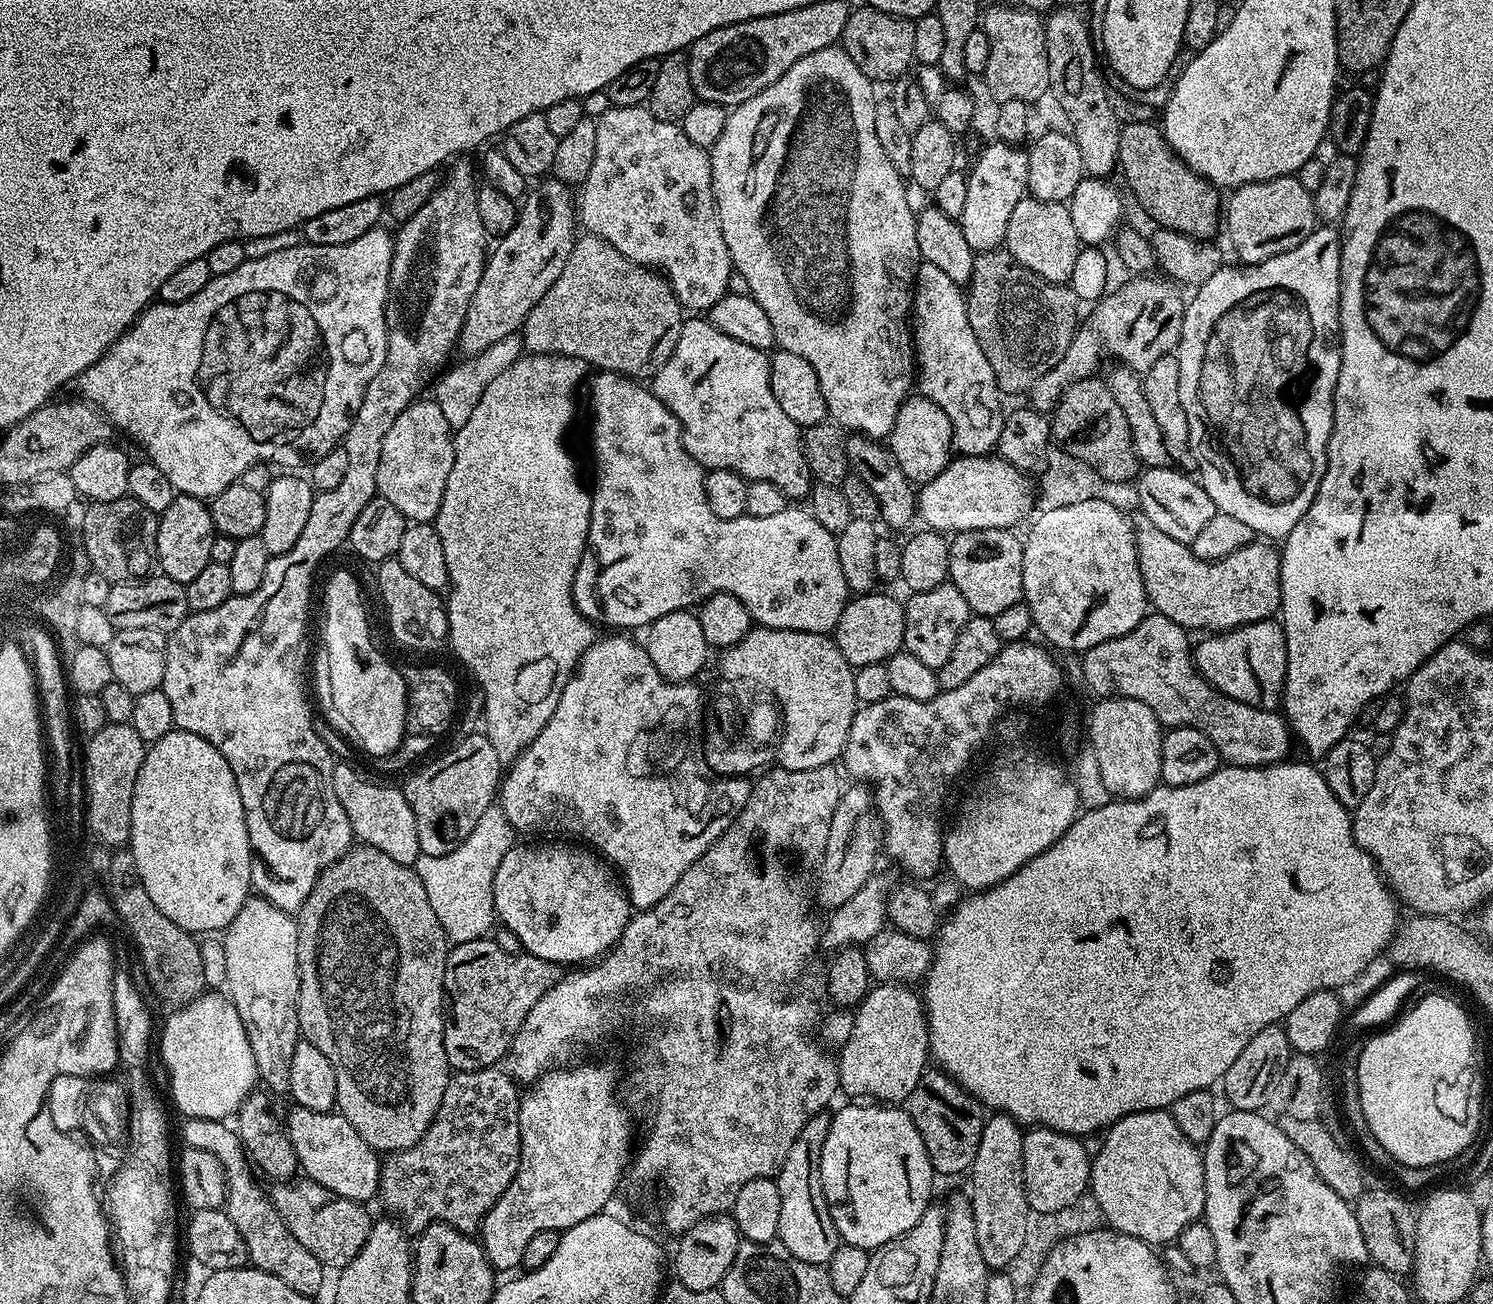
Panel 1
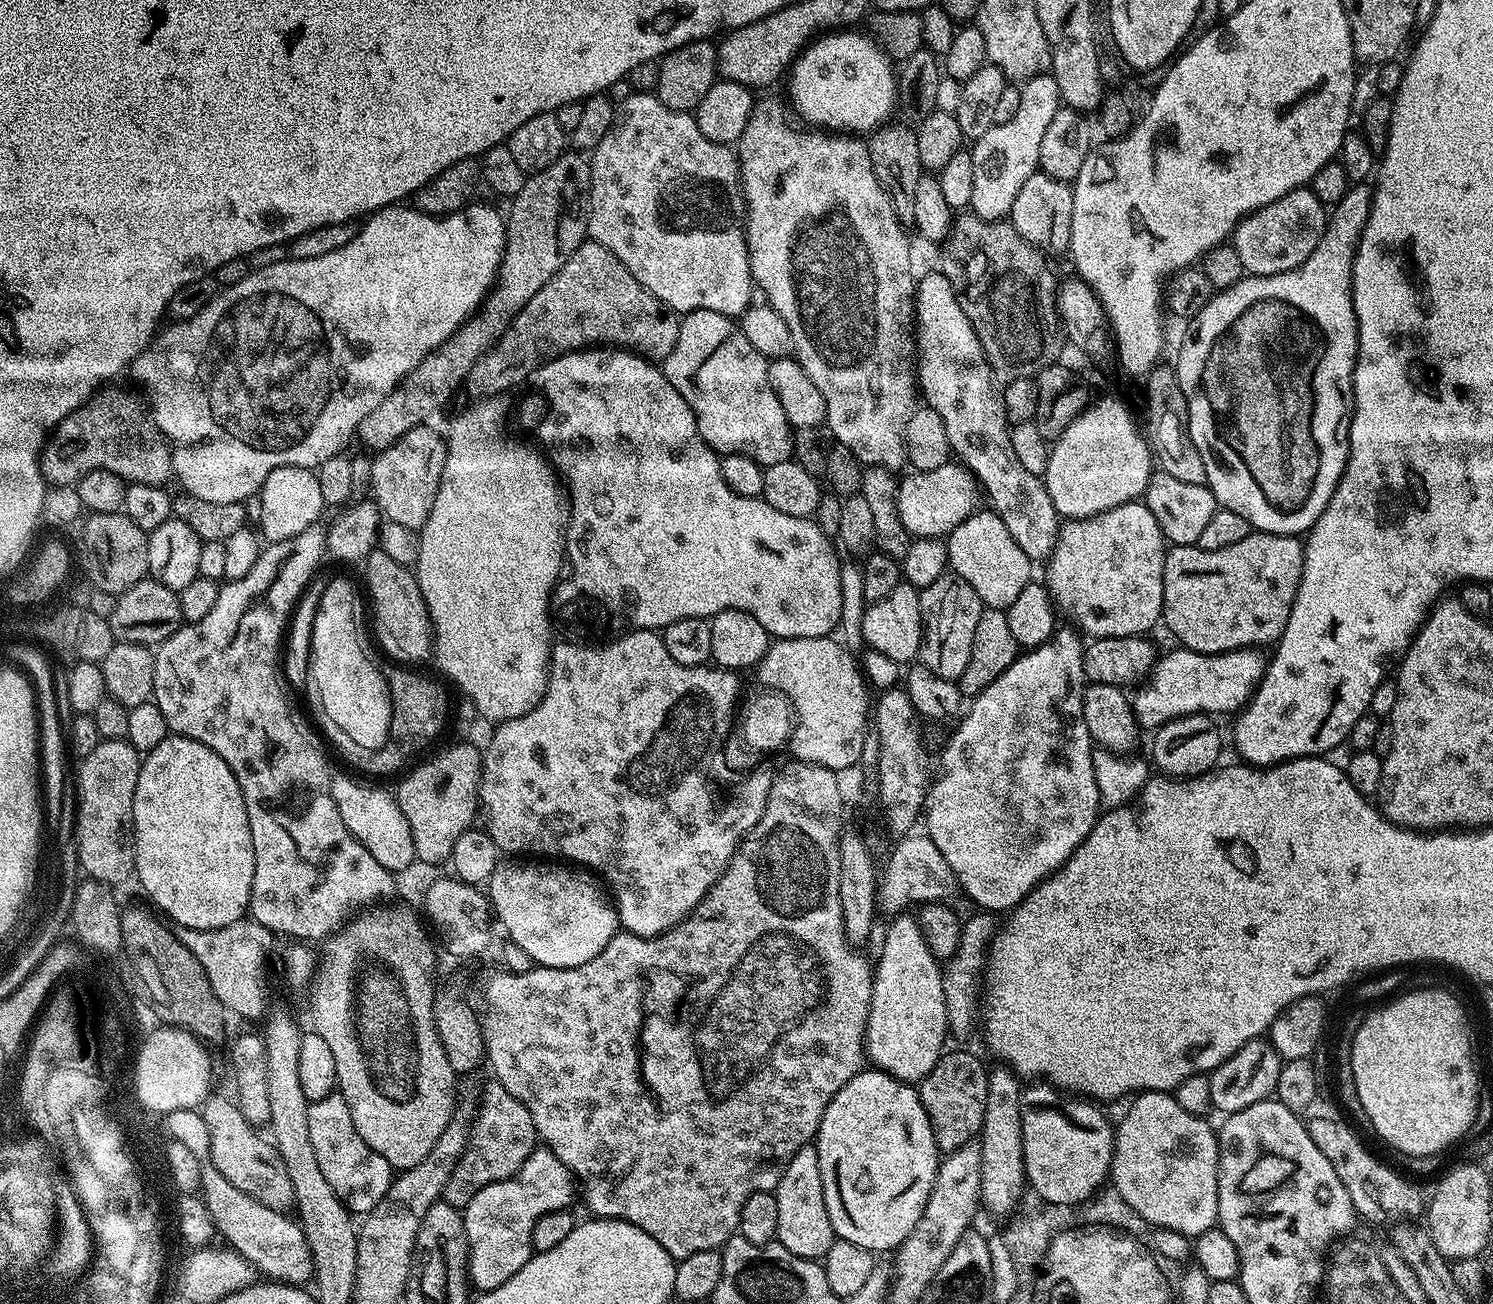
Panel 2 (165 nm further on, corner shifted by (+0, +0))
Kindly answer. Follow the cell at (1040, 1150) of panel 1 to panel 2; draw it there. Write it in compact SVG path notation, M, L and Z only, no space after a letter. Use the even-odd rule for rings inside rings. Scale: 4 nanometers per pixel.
M1032 1082L1032 1084L1023 1089L1022 1096L1025 1101L1036 1100L1036 1104L1025 1103L1020 1110L1020 1117L1022 1118L1022 1150L1024 1151L1024 1178L1027 1187L1037 1192L1042 1199L1045 1200L1045 1205L1048 1206L1060 1206L1056 1204L1080 1204L1083 1205L1085 1202L1091 1201L1093 1197L1097 1195L1105 1187L1106 1181L1109 1179L1112 1171L1112 1151L1116 1145L1116 1138L1114 1135L1114 1124L1113 1121L1108 1121L1104 1117L1104 1112L1099 1103L1093 1102L1088 1098L1077 1098L1072 1094L1062 1094L1061 1089L1047 1083L1047 1082Z

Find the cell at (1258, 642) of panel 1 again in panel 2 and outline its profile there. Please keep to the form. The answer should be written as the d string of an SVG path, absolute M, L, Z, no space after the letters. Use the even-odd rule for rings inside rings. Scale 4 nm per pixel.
M1176 646L1173 652L1168 652L1164 657L1155 661L1154 667L1151 672L1148 673L1146 679L1135 689L1134 695L1131 697L1132 701L1132 713L1136 715L1137 725L1141 729L1149 728L1149 730L1155 730L1163 726L1166 722L1176 719L1177 716L1195 716L1197 714L1217 714L1216 712L1232 712L1231 714L1239 713L1240 709L1252 699L1252 693L1255 692L1257 686L1260 685L1260 679L1264 676L1264 670L1266 667L1265 657L1260 657L1261 653L1254 648L1239 648L1233 652L1219 652L1218 654L1206 654L1205 652L1195 652L1189 648L1183 646Z

